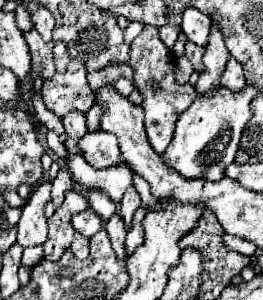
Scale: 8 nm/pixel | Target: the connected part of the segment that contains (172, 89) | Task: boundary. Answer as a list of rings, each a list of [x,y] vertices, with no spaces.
[[[144,26],[144,32],[130,46],[130,66],[134,70],[134,86],[144,96],[142,108],[146,112],[146,132],[152,148],[162,156],[172,140],[178,116],[192,104],[196,90],[192,84],[176,84],[176,66],[172,52],[162,44],[156,26]]]

